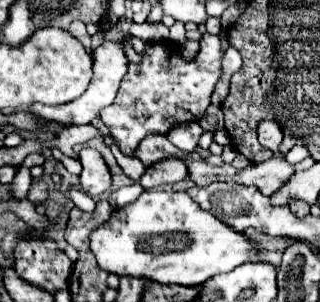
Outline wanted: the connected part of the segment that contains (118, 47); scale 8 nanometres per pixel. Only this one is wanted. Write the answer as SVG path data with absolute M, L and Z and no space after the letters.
M104 41L100 47L94 49L94 77L88 85L88 89L74 101L70 103L64 103L64 105L32 105L30 107L30 113L34 113L36 117L40 119L50 119L50 121L58 121L58 123L64 123L64 125L86 125L86 123L92 123L100 111L108 105L112 105L114 97L116 97L116 91L120 87L120 81L122 77L126 75L128 71L128 57L124 53L124 45L128 41Z

